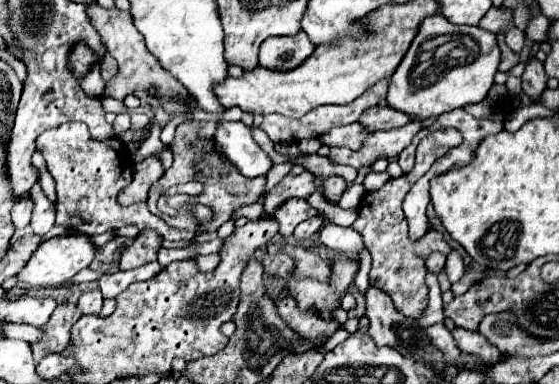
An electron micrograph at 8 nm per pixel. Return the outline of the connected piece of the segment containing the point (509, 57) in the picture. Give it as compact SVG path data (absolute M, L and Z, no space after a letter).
M504 32L496 34L498 46L500 46L500 54L502 54L502 60L500 60L498 70L500 70L500 72L508 72L510 68L514 68L514 66L520 62L520 58L518 58L518 54L514 54L512 50L508 50L508 46L506 46L506 42L504 42L502 38L504 38Z

